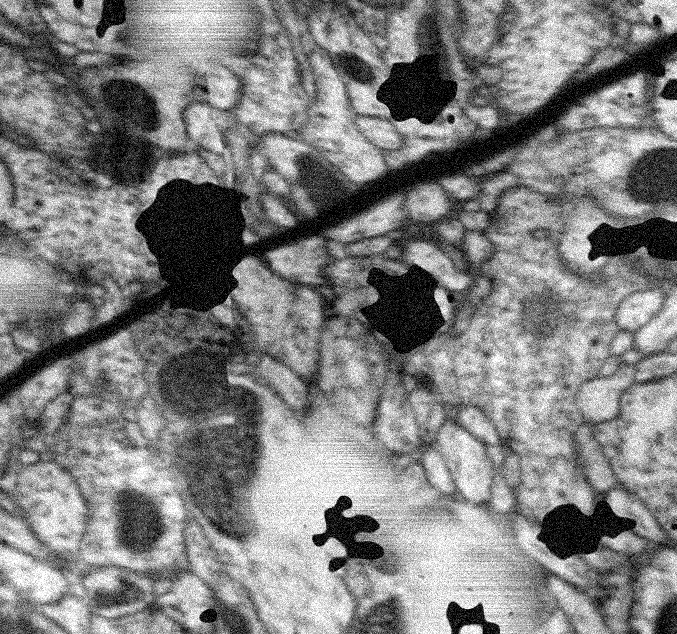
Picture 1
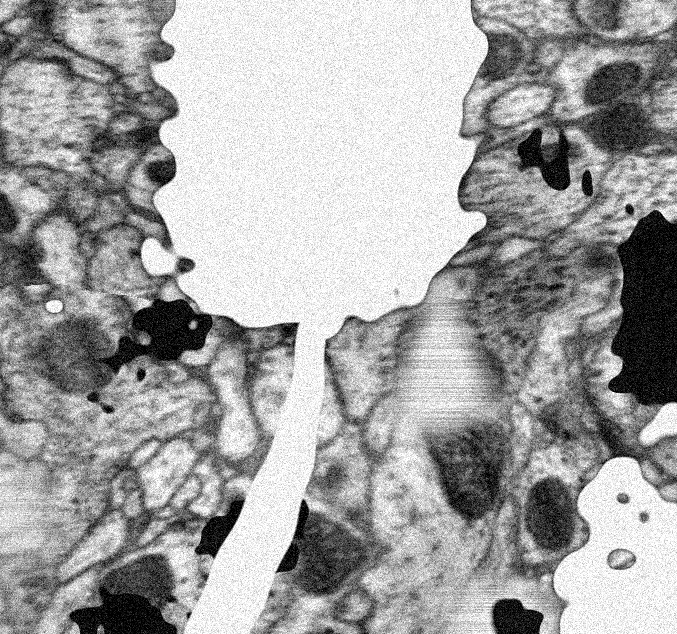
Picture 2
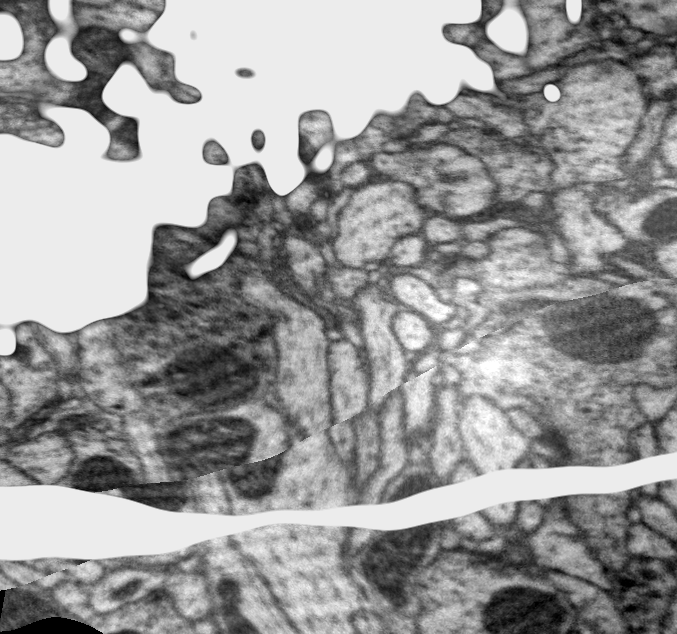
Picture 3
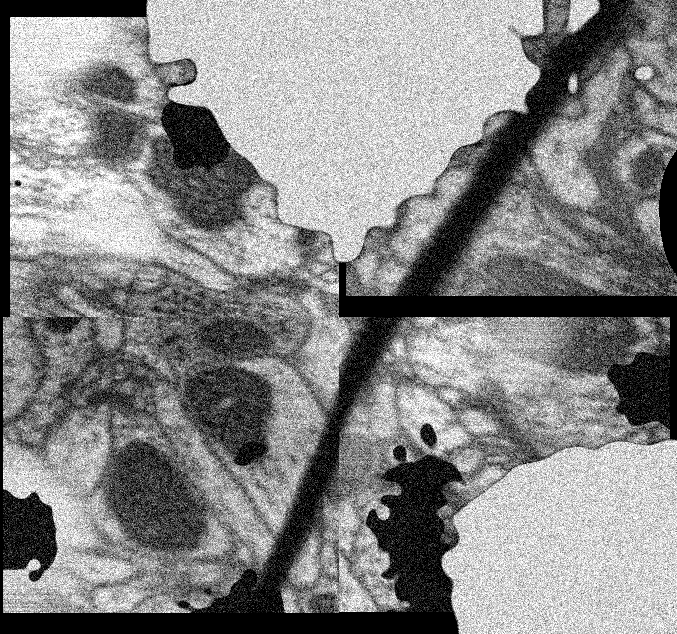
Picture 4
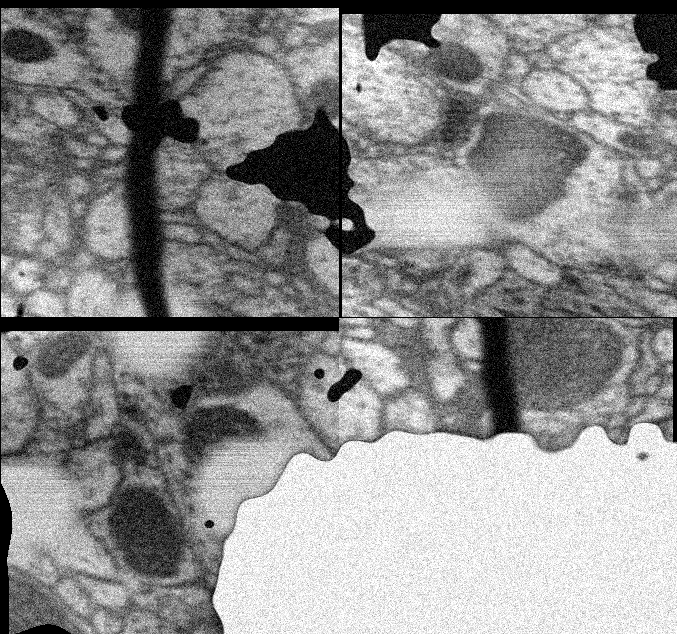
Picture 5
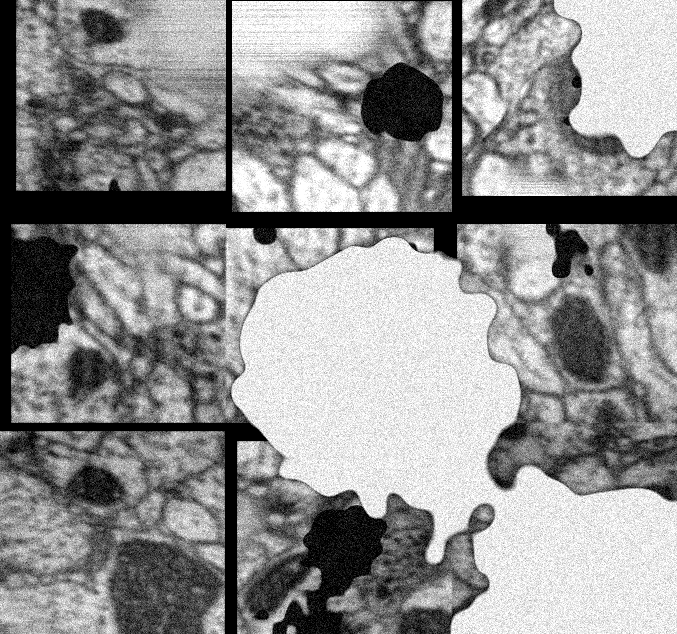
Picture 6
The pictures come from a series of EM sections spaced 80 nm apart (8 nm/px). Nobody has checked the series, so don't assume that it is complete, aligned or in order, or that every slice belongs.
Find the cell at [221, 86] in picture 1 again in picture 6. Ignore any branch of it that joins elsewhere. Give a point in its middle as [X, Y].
[186, 519]

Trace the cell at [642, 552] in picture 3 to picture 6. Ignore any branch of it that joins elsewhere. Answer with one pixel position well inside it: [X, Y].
[196, 306]

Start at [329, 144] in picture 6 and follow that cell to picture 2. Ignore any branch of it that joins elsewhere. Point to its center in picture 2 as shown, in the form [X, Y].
[277, 389]

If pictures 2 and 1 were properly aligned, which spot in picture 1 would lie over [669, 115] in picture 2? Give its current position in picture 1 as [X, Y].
[76, 136]

